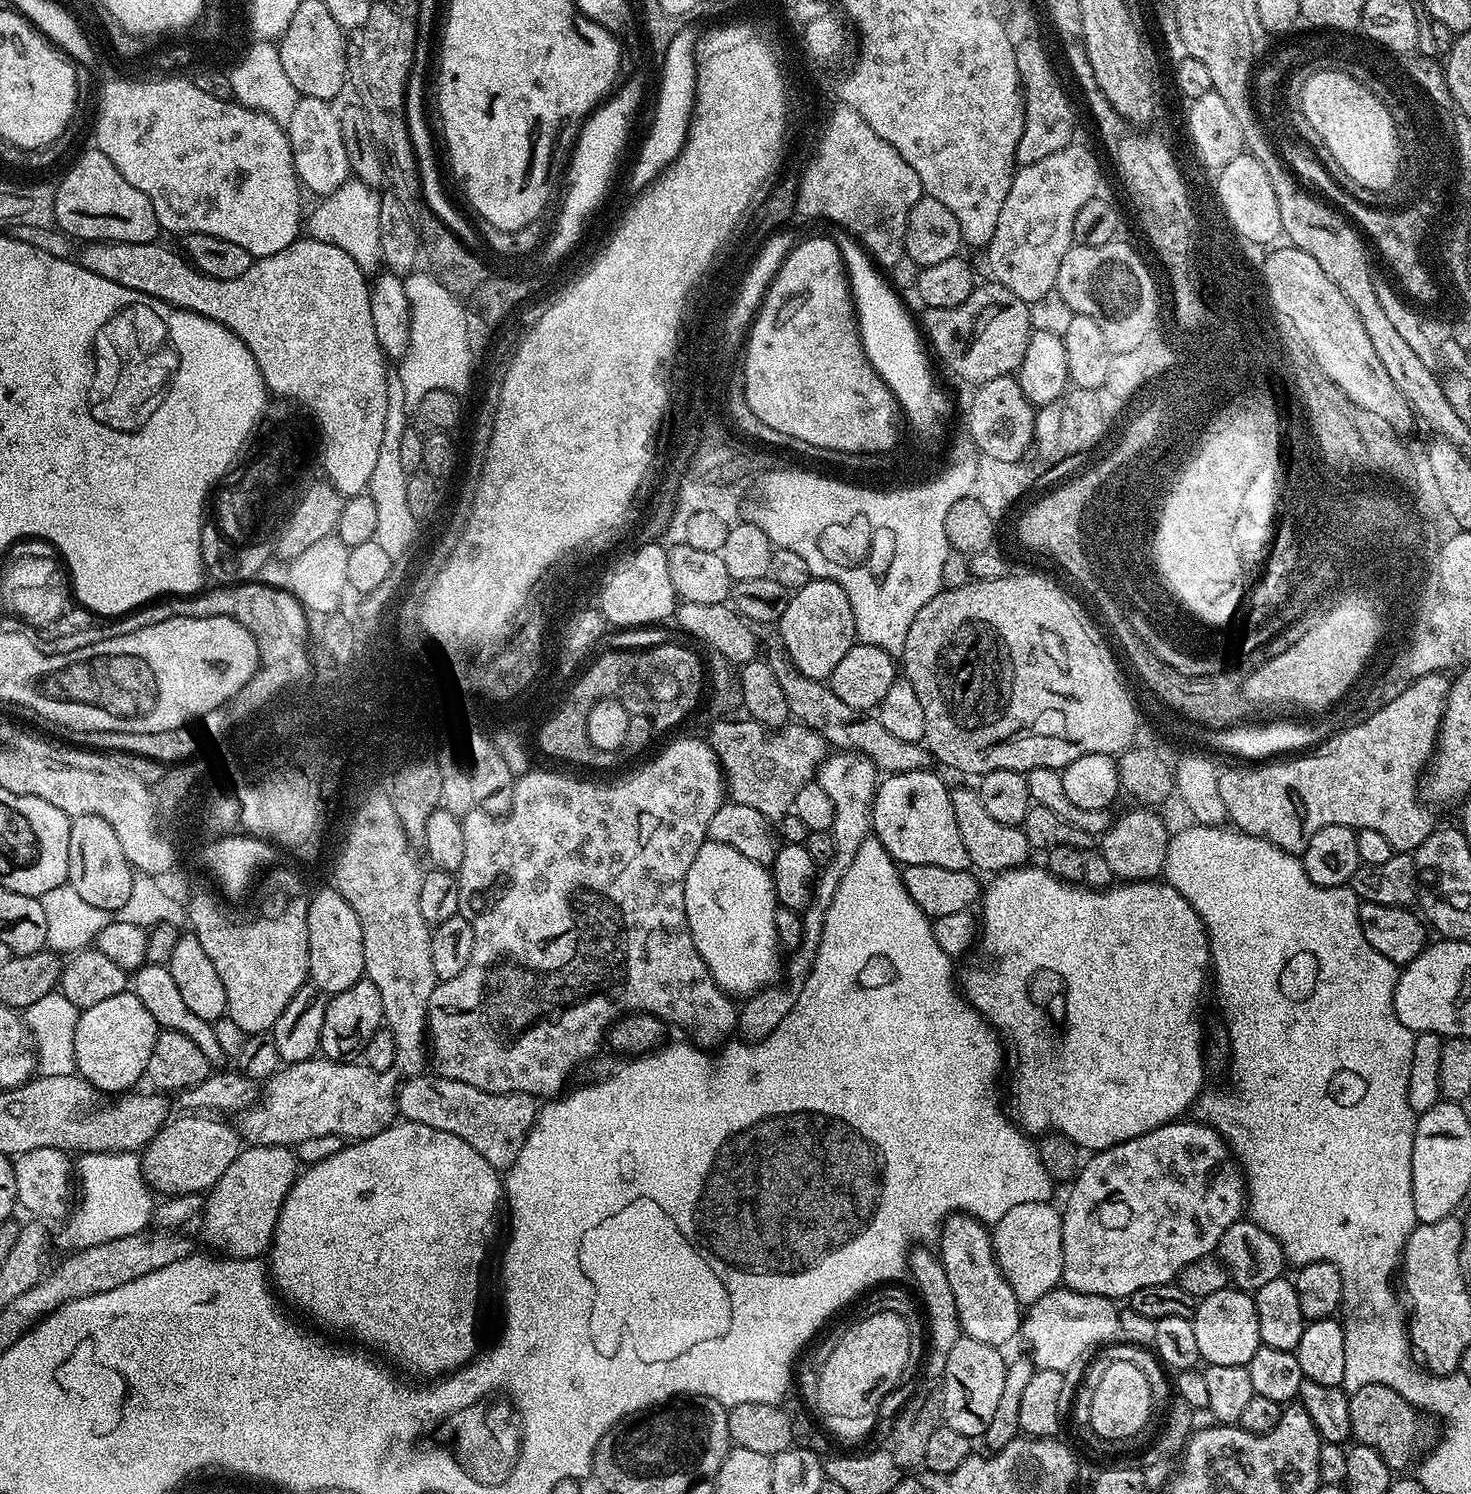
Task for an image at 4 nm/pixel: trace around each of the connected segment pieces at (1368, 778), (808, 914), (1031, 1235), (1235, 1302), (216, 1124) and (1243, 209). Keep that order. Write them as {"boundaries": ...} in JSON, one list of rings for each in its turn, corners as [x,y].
{"boundaries":[[[[1431,672],[1429,676],[1413,679],[1409,683],[1408,689],[1403,691],[1394,702],[1387,703],[1386,706],[1382,706],[1380,710],[1372,715],[1365,715],[1363,717],[1364,720],[1350,725],[1345,732],[1338,733],[1333,738],[1328,752],[1320,752],[1317,756],[1300,754],[1295,758],[1285,759],[1284,761],[1288,760],[1285,764],[1276,764],[1280,762],[1256,762],[1251,766],[1240,766],[1244,768],[1228,768],[1225,772],[1223,769],[1218,775],[1218,794],[1228,811],[1228,820],[1239,831],[1251,836],[1257,836],[1263,840],[1269,840],[1271,844],[1278,846],[1284,852],[1291,852],[1293,854],[1303,854],[1306,846],[1310,846],[1310,838],[1314,838],[1314,834],[1318,834],[1318,830],[1322,830],[1322,826],[1346,826],[1347,828],[1355,828],[1357,830],[1362,828],[1378,830],[1378,834],[1382,834],[1382,838],[1386,838],[1389,849],[1395,850],[1400,854],[1415,853],[1419,844],[1426,842],[1426,838],[1434,827],[1434,821],[1432,821],[1433,809],[1418,795],[1418,781],[1424,769],[1428,767],[1428,762],[1432,759],[1433,752],[1436,751],[1436,735],[1440,732],[1440,723],[1444,717],[1444,706],[1448,702],[1449,683],[1449,677],[1438,672]]],[[[835,751],[826,756],[816,775],[816,782],[822,786],[834,804],[834,826],[831,834],[835,842],[835,858],[827,865],[817,879],[817,887],[813,892],[813,902],[804,909],[802,919],[802,942],[791,949],[789,958],[782,968],[782,979],[743,1001],[738,1012],[738,1036],[744,1042],[765,1040],[772,1031],[788,1017],[790,1010],[798,1002],[802,990],[806,986],[806,978],[814,966],[814,958],[821,940],[825,912],[833,901],[833,894],[838,888],[842,874],[849,868],[854,855],[858,852],[871,827],[871,806],[878,783],[878,769],[875,764],[859,752]]],[[[1022,1202],[1022,1206],[1014,1206],[1002,1214],[1002,1218],[991,1229],[992,1250],[996,1257],[996,1263],[1000,1273],[1008,1279],[1014,1294],[1018,1297],[1021,1305],[1033,1304],[1042,1294],[1046,1294],[1051,1288],[1061,1283],[1062,1274],[1062,1222],[1061,1213],[1052,1209],[1051,1203]]],[[[1235,1286],[1223,1288],[1203,1297],[1197,1303],[1196,1314],[1192,1317],[1191,1322],[1194,1326],[1194,1339],[1198,1341],[1200,1359],[1205,1365],[1246,1366],[1250,1362],[1250,1358],[1254,1358],[1254,1354],[1262,1346],[1258,1334],[1258,1310],[1255,1299]]],[[[204,1114],[182,1115],[165,1124],[141,1155],[141,1172],[149,1187],[165,1197],[209,1191],[242,1147],[239,1131],[220,1121],[223,1119]]],[[[1241,154],[1238,158],[1234,158],[1234,162],[1219,169],[1217,176],[1220,177],[1216,180],[1214,196],[1227,204],[1227,210],[1232,216],[1230,219],[1233,223],[1232,231],[1237,237],[1248,240],[1255,246],[1261,246],[1270,243],[1276,235],[1281,235],[1277,199],[1273,187],[1270,186],[1270,176],[1266,174],[1262,162]]]]}

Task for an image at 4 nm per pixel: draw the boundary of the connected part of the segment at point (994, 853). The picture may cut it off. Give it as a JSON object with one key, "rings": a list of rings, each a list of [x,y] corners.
{"rings":[[[975,787],[951,789],[954,818],[958,821],[958,834],[962,834],[962,846],[966,846],[966,854],[970,858],[972,868],[999,874],[1010,868],[1024,866],[1029,863],[1030,849],[1023,827],[1014,824],[1003,824],[990,818],[986,806],[982,806],[980,793]]]}

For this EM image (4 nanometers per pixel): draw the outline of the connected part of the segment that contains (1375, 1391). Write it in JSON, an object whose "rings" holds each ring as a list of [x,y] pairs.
{"rings":[[[1371,1384],[1351,1392],[1348,1405],[1352,1427],[1351,1439],[1355,1443],[1365,1444],[1378,1450],[1386,1466],[1396,1474],[1403,1473],[1400,1471],[1407,1464],[1417,1463],[1421,1455],[1420,1443],[1424,1440],[1424,1424],[1420,1421],[1421,1413],[1410,1402],[1406,1402],[1402,1394],[1398,1394],[1396,1390],[1390,1390],[1390,1386]]]}

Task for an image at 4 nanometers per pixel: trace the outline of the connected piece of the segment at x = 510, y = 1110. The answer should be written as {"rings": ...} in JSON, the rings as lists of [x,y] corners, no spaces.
{"rings":[[[435,1074],[407,1077],[399,1085],[395,1098],[399,1115],[404,1120],[434,1126],[462,1138],[462,1142],[470,1142],[470,1146],[474,1146],[474,1150],[478,1150],[478,1154],[497,1170],[512,1167],[526,1142],[528,1131],[536,1124],[538,1111],[537,1097],[525,1092],[487,1092]]]}

